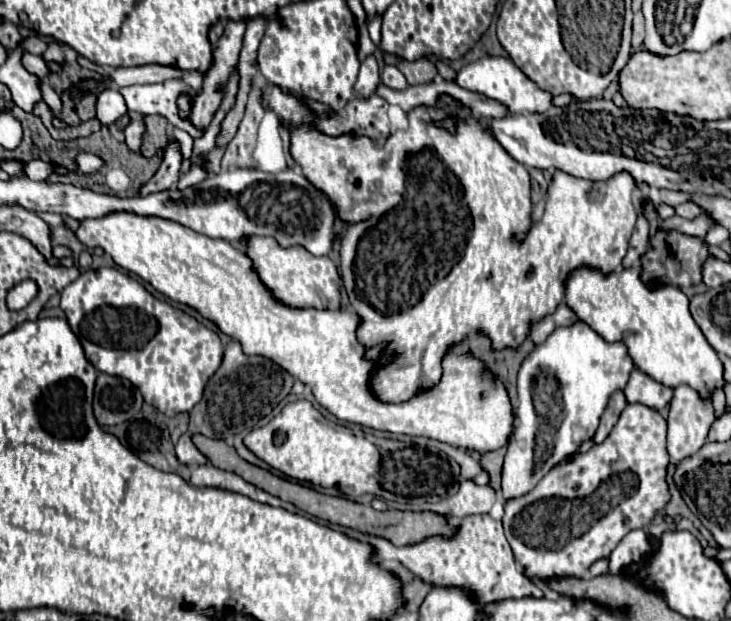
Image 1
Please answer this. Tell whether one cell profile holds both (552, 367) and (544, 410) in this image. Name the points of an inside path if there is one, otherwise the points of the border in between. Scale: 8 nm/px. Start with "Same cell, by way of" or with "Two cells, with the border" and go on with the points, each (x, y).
Same cell, by way of (538, 404)

